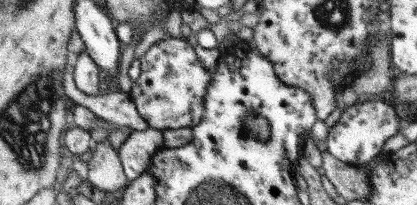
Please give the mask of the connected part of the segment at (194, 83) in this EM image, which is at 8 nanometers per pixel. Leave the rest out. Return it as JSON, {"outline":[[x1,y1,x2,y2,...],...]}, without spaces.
{"outline":[[161,39,139,60,142,73,134,81,129,95,150,128,163,131,189,127,196,131,207,110,205,94,214,75,205,69,202,60,197,56,196,47,191,47,186,39]]}

